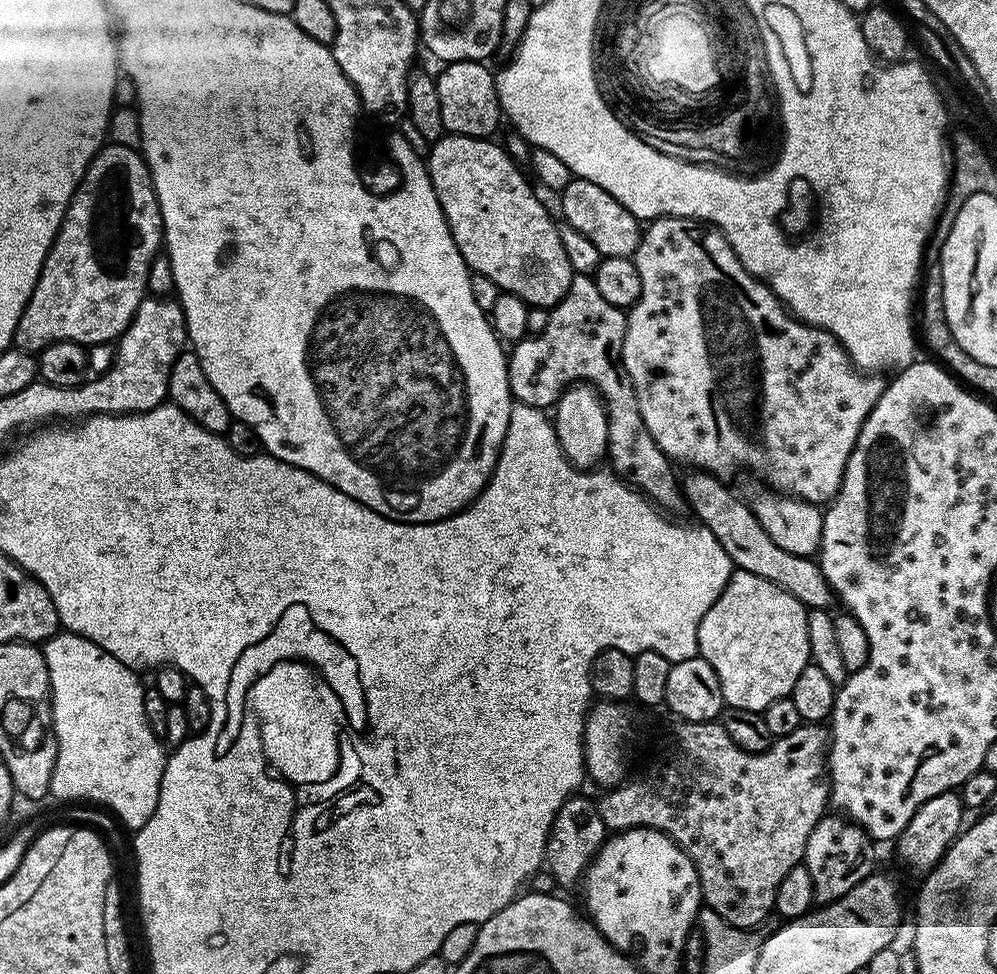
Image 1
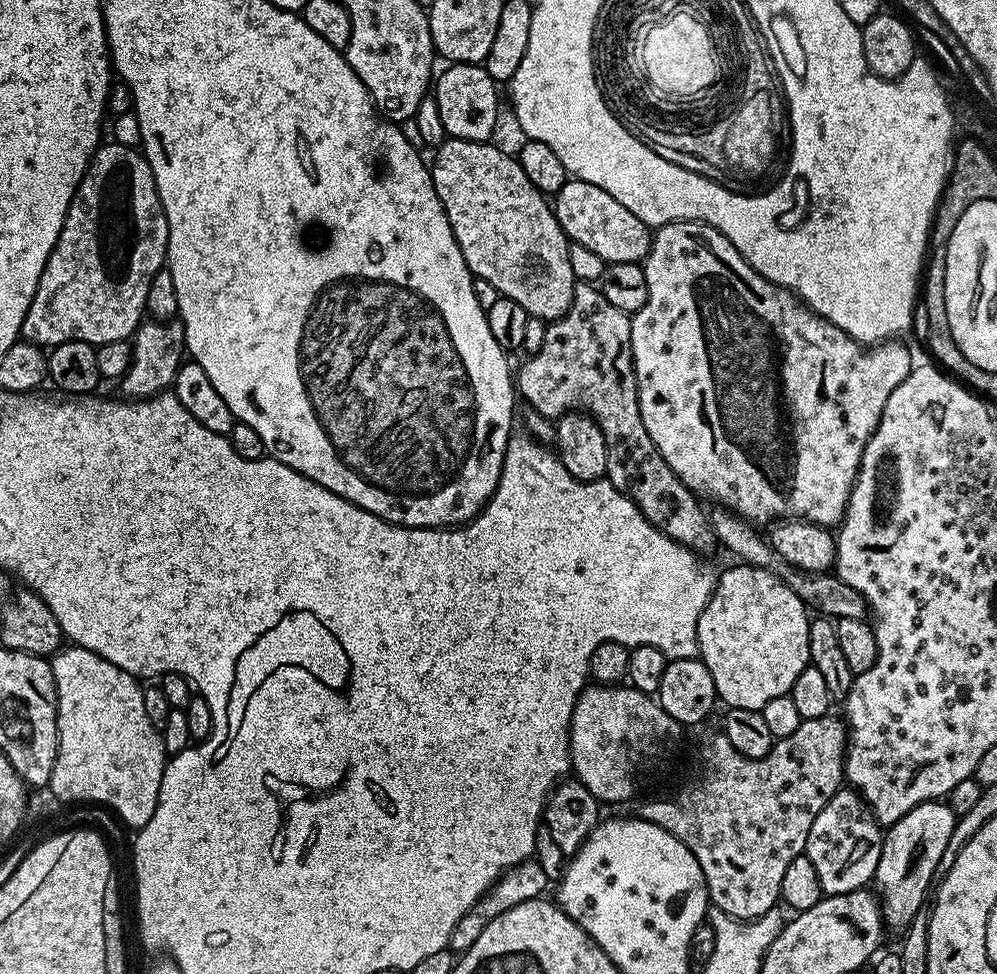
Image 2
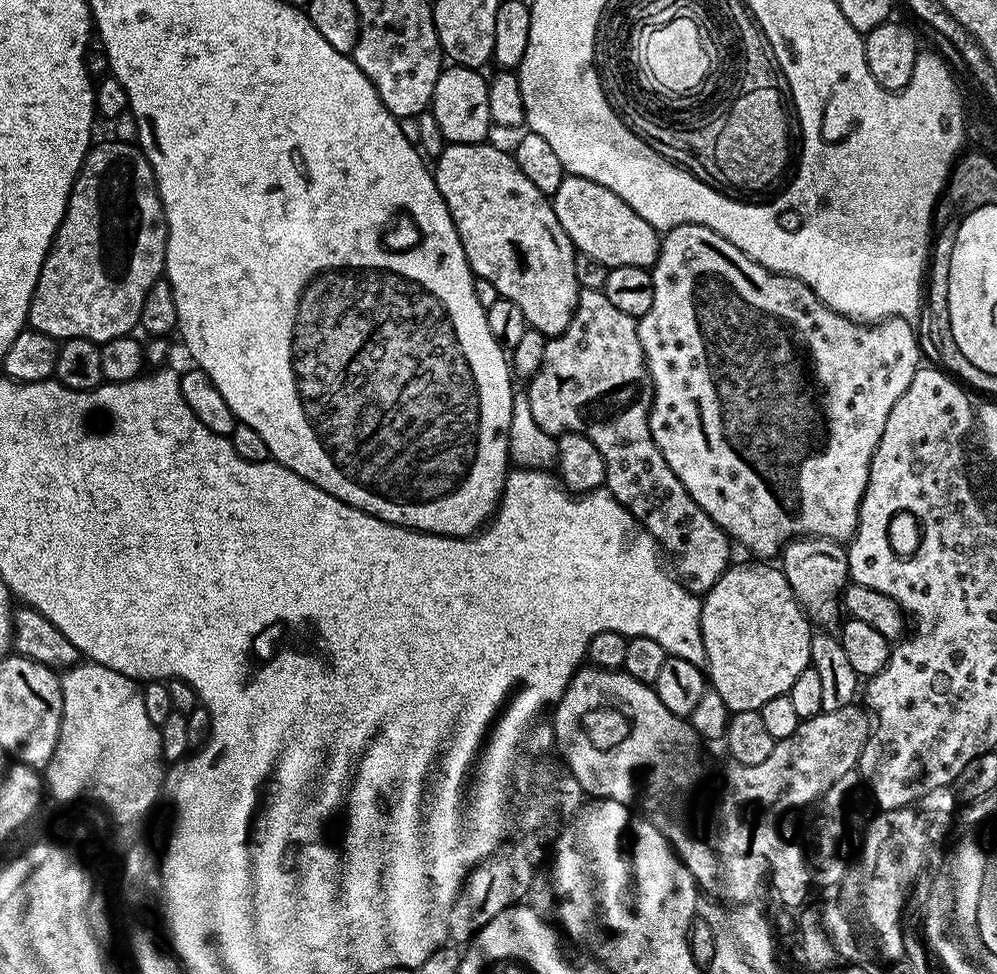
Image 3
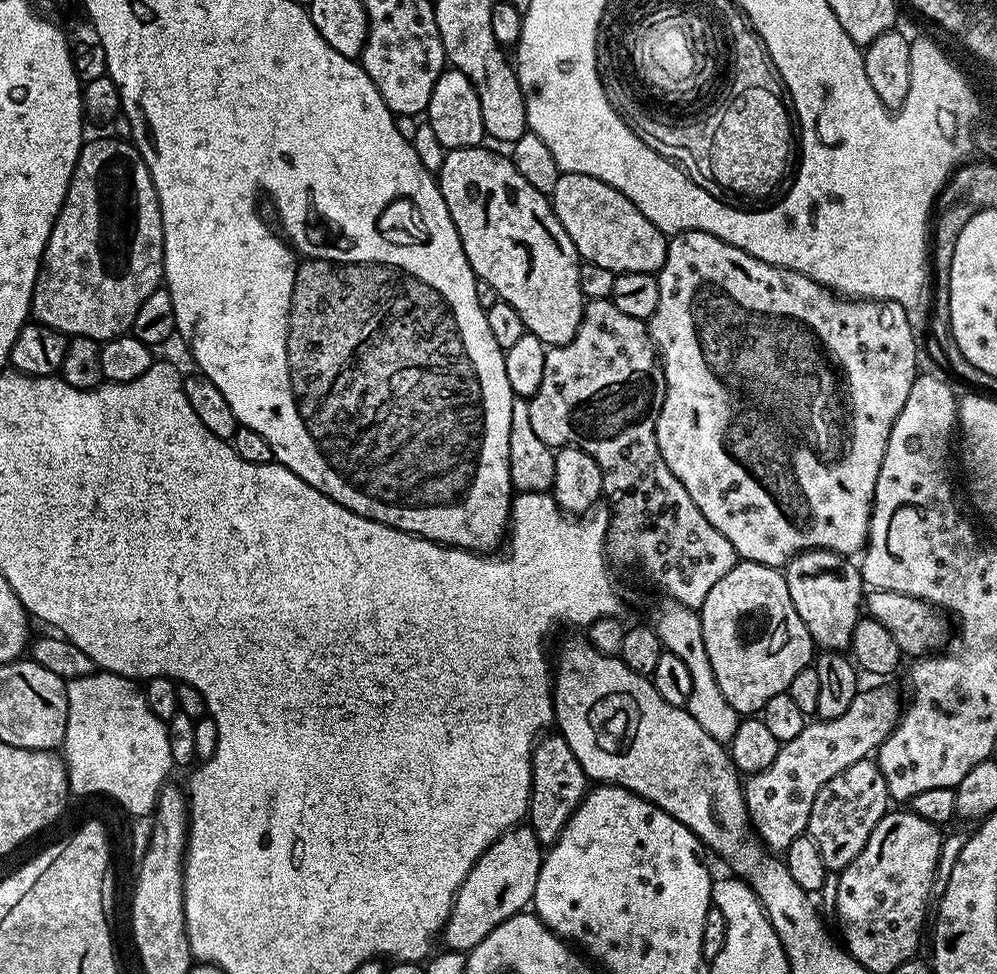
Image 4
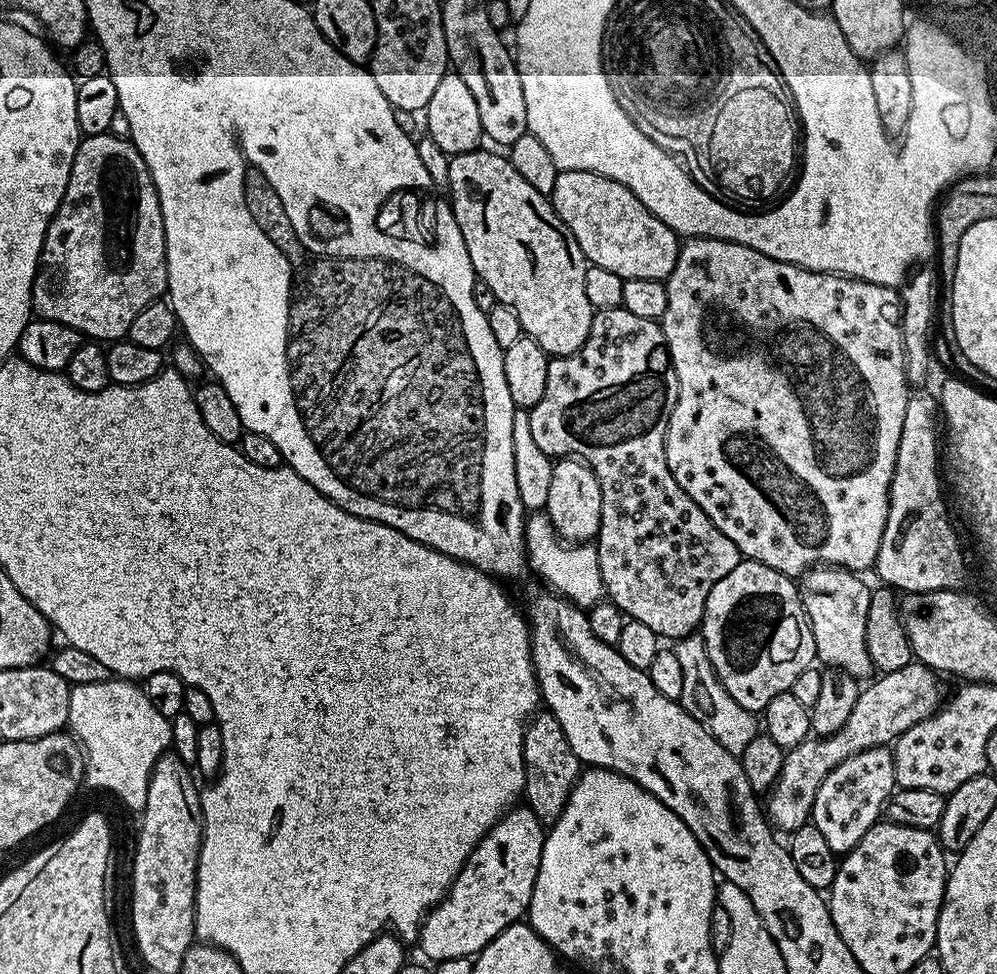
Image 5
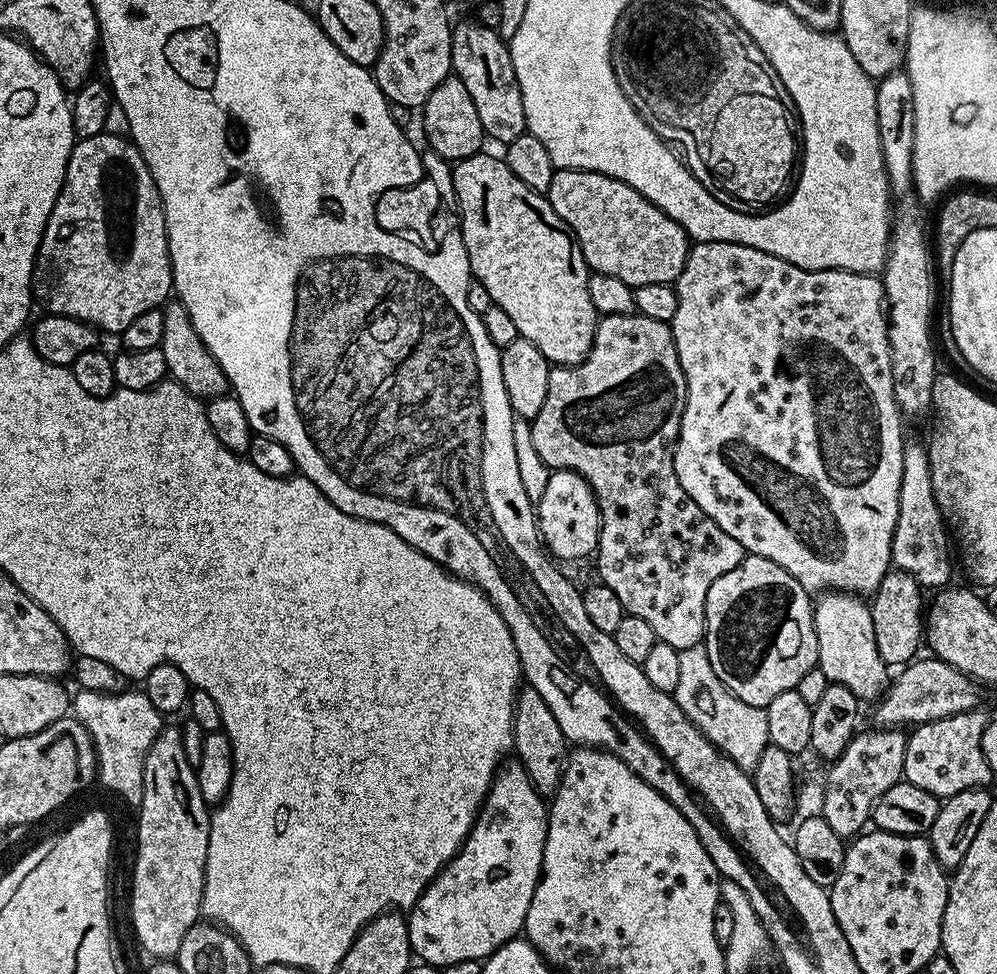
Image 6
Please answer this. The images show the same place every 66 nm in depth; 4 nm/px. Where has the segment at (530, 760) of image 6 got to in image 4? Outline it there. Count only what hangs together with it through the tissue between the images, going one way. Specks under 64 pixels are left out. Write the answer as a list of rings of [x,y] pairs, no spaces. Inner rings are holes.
[[[559,734],[547,735],[541,735],[532,750],[532,793],[528,799],[526,820],[532,832],[540,839],[541,845],[551,846],[560,837],[561,830],[574,810],[583,802],[590,781],[564,737]]]

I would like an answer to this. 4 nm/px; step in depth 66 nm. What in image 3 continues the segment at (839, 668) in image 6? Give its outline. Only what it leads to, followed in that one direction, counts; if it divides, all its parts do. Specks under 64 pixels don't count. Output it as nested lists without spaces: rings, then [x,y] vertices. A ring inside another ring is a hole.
[[[801,536],[799,540],[790,540],[784,545],[778,560],[792,593],[813,625],[832,626],[828,624],[841,619],[842,593],[844,585],[850,580],[848,550],[841,541],[821,536]]]

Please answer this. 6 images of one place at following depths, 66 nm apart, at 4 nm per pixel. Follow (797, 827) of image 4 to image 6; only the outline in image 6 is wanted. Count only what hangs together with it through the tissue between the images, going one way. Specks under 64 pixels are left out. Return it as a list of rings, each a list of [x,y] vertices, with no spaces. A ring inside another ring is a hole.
[[[917,658],[901,667],[889,683],[882,699],[875,705],[876,724],[886,728],[900,728],[929,724],[942,718],[950,718],[959,712],[971,712],[977,707],[981,689],[977,681],[965,672],[959,672],[945,660]]]

